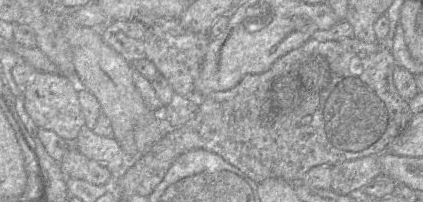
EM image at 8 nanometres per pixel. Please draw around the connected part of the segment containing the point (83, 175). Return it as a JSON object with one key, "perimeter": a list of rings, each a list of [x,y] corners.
{"perimeter":[[[75,147],[67,150],[59,164],[66,177],[84,180],[93,185],[105,185],[114,178],[106,166],[88,159]]]}

